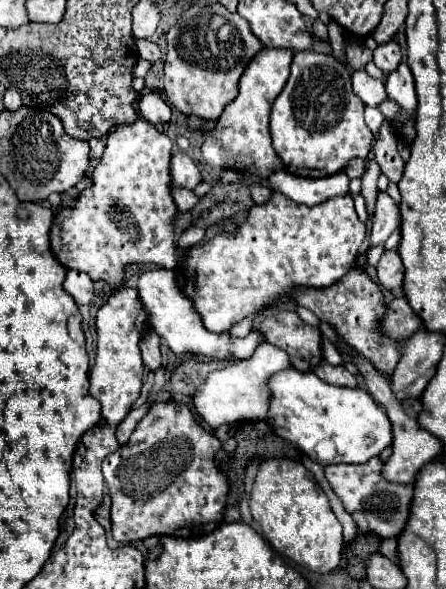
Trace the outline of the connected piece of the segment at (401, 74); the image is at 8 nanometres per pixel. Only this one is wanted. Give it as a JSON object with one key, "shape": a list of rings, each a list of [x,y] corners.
{"shape":[[[405,62],[399,64],[399,68],[387,76],[385,86],[387,86],[389,100],[395,102],[397,108],[399,108],[395,122],[401,122],[401,126],[407,124],[411,118],[415,118],[413,112],[417,110],[415,80],[413,80],[413,74],[411,74],[409,66]]]}

